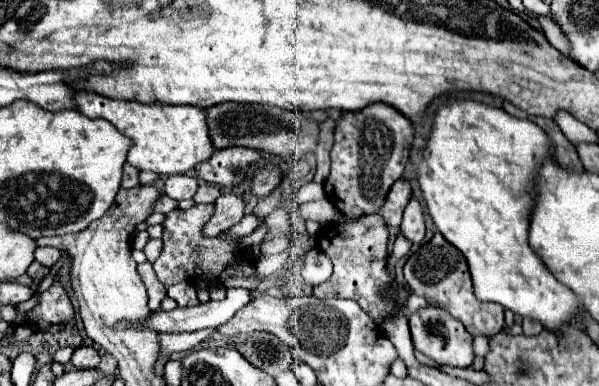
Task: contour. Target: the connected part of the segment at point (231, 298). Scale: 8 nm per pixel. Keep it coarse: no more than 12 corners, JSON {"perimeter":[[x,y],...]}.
{"perimeter":[[246,289],[222,301],[156,311],[158,333],[216,329],[252,301]]}

